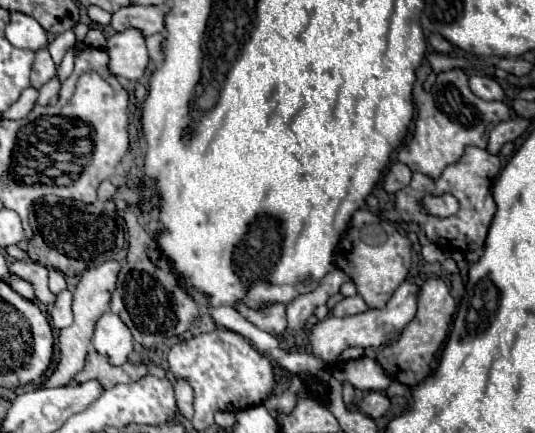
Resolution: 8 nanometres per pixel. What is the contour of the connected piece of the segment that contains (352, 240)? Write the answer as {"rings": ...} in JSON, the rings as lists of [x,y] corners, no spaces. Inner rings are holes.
{"rings":[[[358,210],[352,216],[350,228],[346,236],[340,240],[336,254],[336,266],[344,272],[350,272],[354,284],[358,286],[358,294],[366,300],[370,308],[384,308],[390,300],[398,284],[408,276],[412,264],[412,246],[406,236],[402,236],[390,220],[384,216],[376,216],[366,210]]]}

